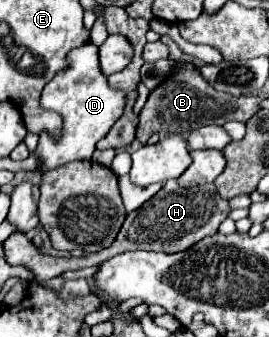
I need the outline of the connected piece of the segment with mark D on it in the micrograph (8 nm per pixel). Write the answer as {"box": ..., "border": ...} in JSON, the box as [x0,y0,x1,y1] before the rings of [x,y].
{"box":[36,43,126,171],"border":[[[90,43],[82,49],[70,51],[68,61],[68,69],[56,73],[56,77],[42,91],[42,107],[52,109],[64,117],[64,135],[60,141],[54,141],[48,133],[40,135],[36,157],[42,163],[42,171],[78,159],[92,159],[94,145],[108,135],[110,127],[122,117],[126,105],[126,93],[108,85],[108,77],[100,69],[96,45]]]}

